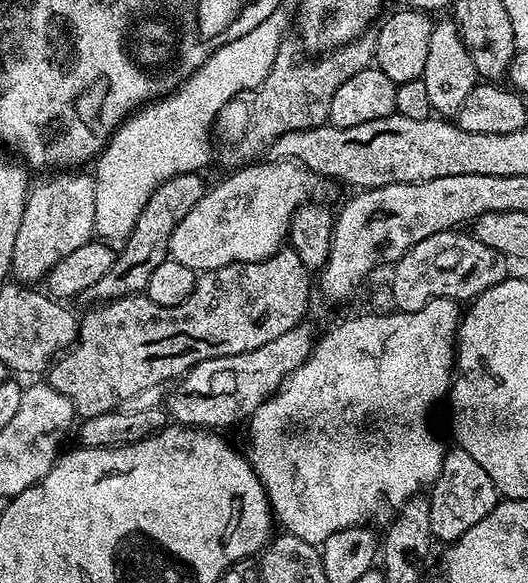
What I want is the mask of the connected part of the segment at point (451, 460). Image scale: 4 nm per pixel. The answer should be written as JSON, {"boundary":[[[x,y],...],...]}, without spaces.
{"boundary":[[[459,448],[449,449],[442,460],[442,472],[438,472],[430,487],[430,528],[437,543],[451,544],[463,534],[470,532],[478,520],[482,520],[494,509],[498,501],[498,491],[494,480],[486,476],[486,468],[470,456],[470,452]]]}

